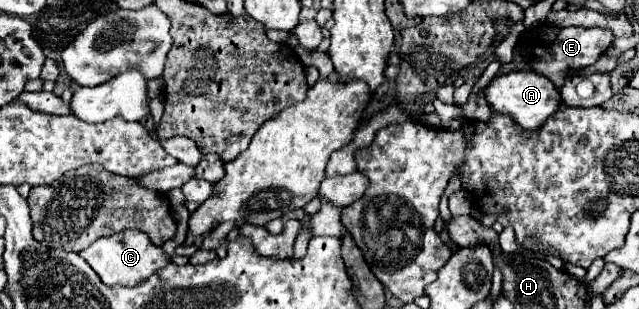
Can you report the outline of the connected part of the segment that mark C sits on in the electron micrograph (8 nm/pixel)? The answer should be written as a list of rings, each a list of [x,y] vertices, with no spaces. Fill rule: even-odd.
[[[126,229],[124,233],[116,233],[112,237],[100,237],[100,241],[94,241],[88,249],[84,249],[80,257],[96,271],[96,275],[106,285],[136,285],[138,281],[148,279],[170,263],[168,255],[160,247],[154,247],[148,237],[144,237],[144,233],[136,229]]]

